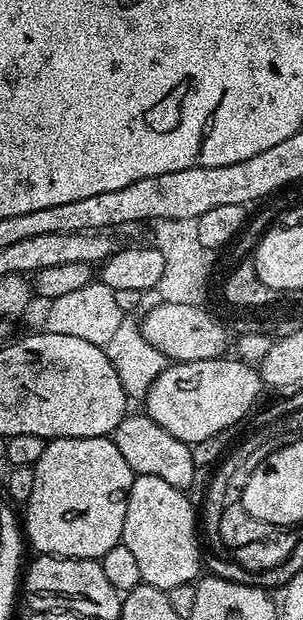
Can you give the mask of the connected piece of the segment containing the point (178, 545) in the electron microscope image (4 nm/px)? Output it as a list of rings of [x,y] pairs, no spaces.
[[[135,475],[128,506],[124,514],[122,544],[136,557],[142,583],[163,590],[184,586],[199,579],[204,556],[198,553],[198,524],[194,521],[194,504],[183,489],[164,482],[164,478]]]

